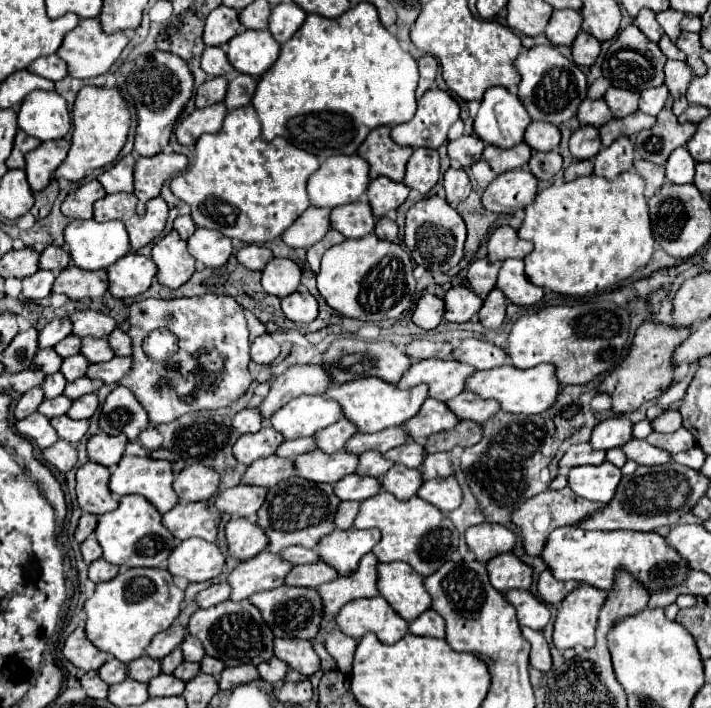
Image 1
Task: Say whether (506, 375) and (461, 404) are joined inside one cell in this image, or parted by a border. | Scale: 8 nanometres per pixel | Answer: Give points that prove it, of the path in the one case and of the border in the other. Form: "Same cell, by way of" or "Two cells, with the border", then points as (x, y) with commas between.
Two cells, with the border (465, 390), (467, 392), (473, 393), (476, 397), (479, 397), (479, 400), (495, 401), (495, 404), (499, 406), (499, 410)

